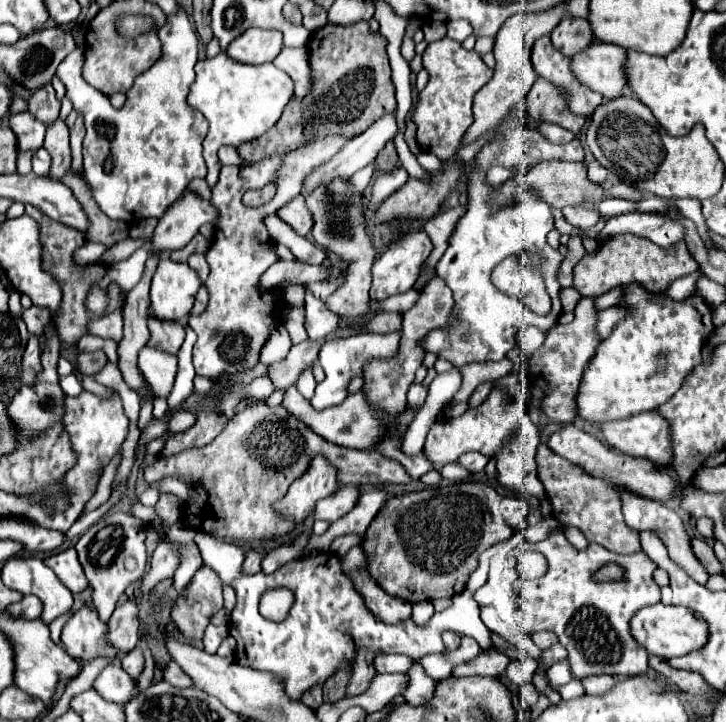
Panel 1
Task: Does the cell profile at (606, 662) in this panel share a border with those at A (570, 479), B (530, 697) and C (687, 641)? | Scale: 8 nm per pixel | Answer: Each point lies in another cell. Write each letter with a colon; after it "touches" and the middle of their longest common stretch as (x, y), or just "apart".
A: touches (611, 550)
B: apart
C: touches (630, 631)

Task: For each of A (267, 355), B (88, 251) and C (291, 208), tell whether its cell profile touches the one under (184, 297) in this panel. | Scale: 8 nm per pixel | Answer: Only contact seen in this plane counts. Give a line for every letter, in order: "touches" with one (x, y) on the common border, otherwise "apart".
A: apart
B: apart
C: apart

